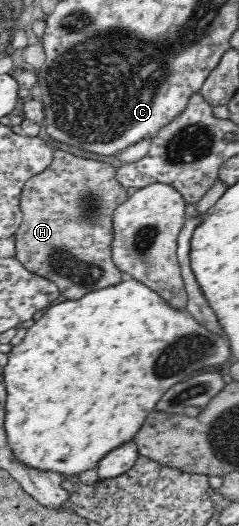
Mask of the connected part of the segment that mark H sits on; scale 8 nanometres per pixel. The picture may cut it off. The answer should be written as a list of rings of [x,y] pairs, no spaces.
[[[54,150],[54,162],[49,170],[29,179],[20,196],[22,223],[16,233],[16,257],[27,271],[45,277],[57,285],[61,296],[77,300],[88,292],[119,284],[123,274],[111,258],[113,221],[111,216],[127,199],[127,189],[117,181],[115,168],[107,162],[95,162]]]

